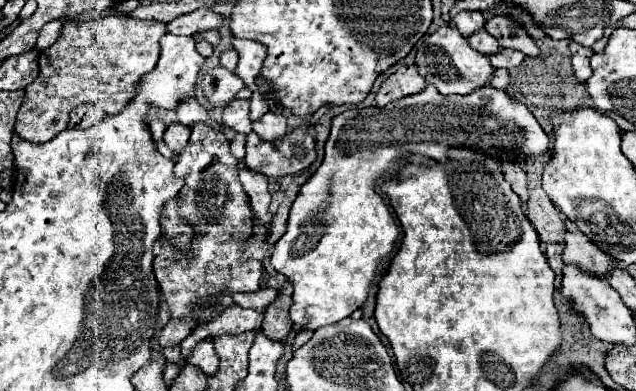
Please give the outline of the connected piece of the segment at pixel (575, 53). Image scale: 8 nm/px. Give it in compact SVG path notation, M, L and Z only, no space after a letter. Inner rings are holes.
M570 43L570 51L572 51L572 67L574 67L574 75L578 77L578 81L586 83L586 79L590 79L590 57L592 57L592 49L582 47L578 43Z

